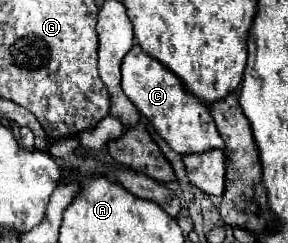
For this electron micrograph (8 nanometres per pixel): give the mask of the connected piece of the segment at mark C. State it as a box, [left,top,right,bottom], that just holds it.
[122,46,225,154]

